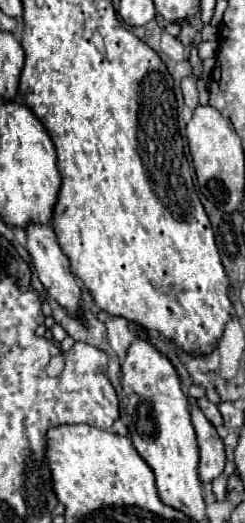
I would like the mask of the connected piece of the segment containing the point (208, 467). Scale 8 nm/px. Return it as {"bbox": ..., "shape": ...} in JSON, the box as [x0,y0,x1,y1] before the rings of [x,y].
{"bbox":[189,398,225,484],"shape":[[[193,398],[189,400],[189,404],[191,404],[191,422],[197,432],[199,454],[201,454],[199,478],[203,480],[203,484],[209,484],[225,468],[225,446],[215,426],[201,414],[201,410],[197,410],[197,404]]]}

